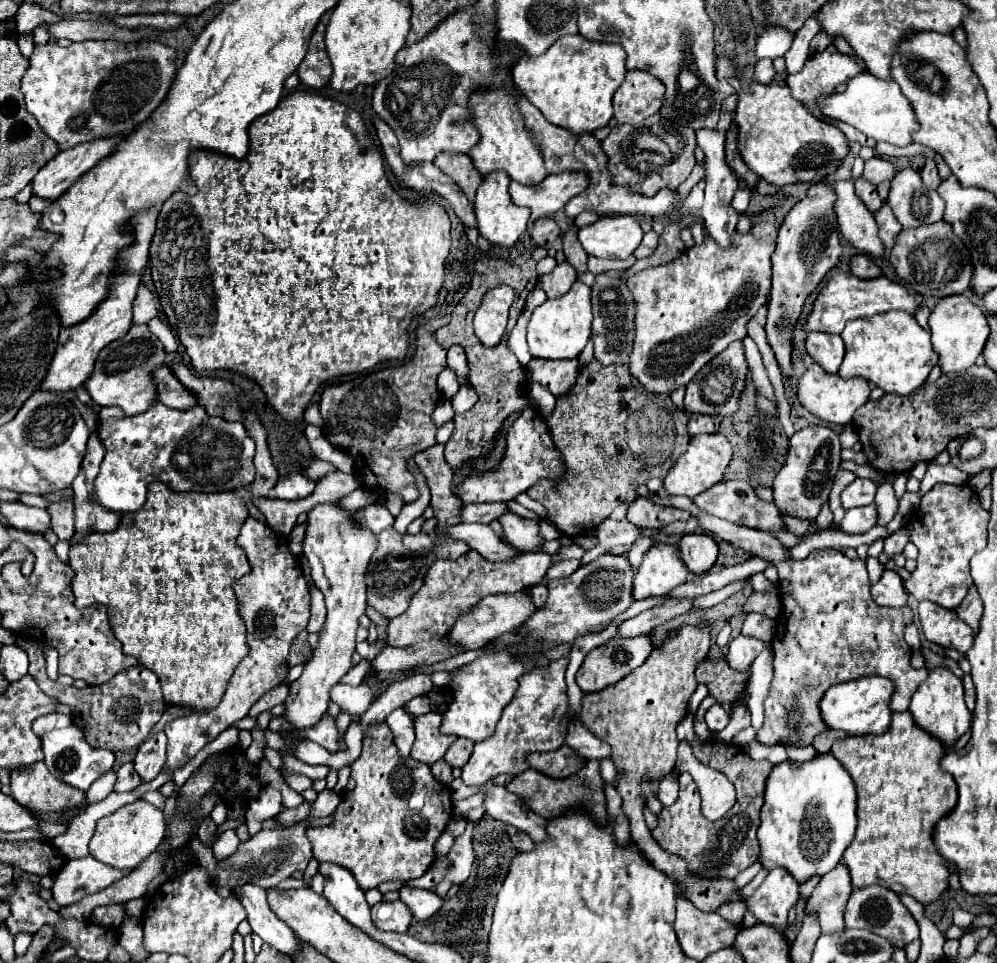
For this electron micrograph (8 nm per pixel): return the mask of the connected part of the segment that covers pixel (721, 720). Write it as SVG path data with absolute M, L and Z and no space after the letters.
M720 705L720 707L710 707L708 711L706 711L706 725L708 725L708 729L710 731L722 731L726 725L728 725L728 721L730 721L730 715L728 715L728 711Z

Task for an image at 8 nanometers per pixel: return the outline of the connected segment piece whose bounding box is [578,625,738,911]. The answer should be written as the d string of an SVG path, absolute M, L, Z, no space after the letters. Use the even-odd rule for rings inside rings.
M682 625L672 631L662 647L656 647L644 665L634 669L616 685L610 685L596 693L586 693L582 697L582 711L578 721L588 727L600 741L606 741L612 747L612 761L620 771L616 775L616 789L624 799L624 813L630 819L632 839L636 841L640 853L654 865L658 871L666 873L676 881L680 895L694 903L700 911L716 911L728 897L738 897L734 883L730 879L706 879L688 871L688 861L664 851L644 821L646 797L640 789L644 779L652 781L652 793L658 795L658 781L674 771L678 737L676 727L688 713L688 699L698 687L694 677L696 665L706 659L710 649L712 629L708 625Z

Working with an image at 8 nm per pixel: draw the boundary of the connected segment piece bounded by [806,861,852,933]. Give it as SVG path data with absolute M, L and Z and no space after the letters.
M840 861L832 871L828 871L820 883L814 887L812 897L806 907L816 909L820 913L822 933L844 929L844 905L852 893L848 867Z

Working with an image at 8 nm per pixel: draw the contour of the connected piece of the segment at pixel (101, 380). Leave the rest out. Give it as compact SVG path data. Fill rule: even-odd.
M132 325L126 337L108 343L98 353L94 373L84 387L100 407L120 407L126 415L144 413L144 409L148 409L148 405L158 399L152 385L152 369L164 363L164 357L164 347L156 335L150 333L148 325Z

